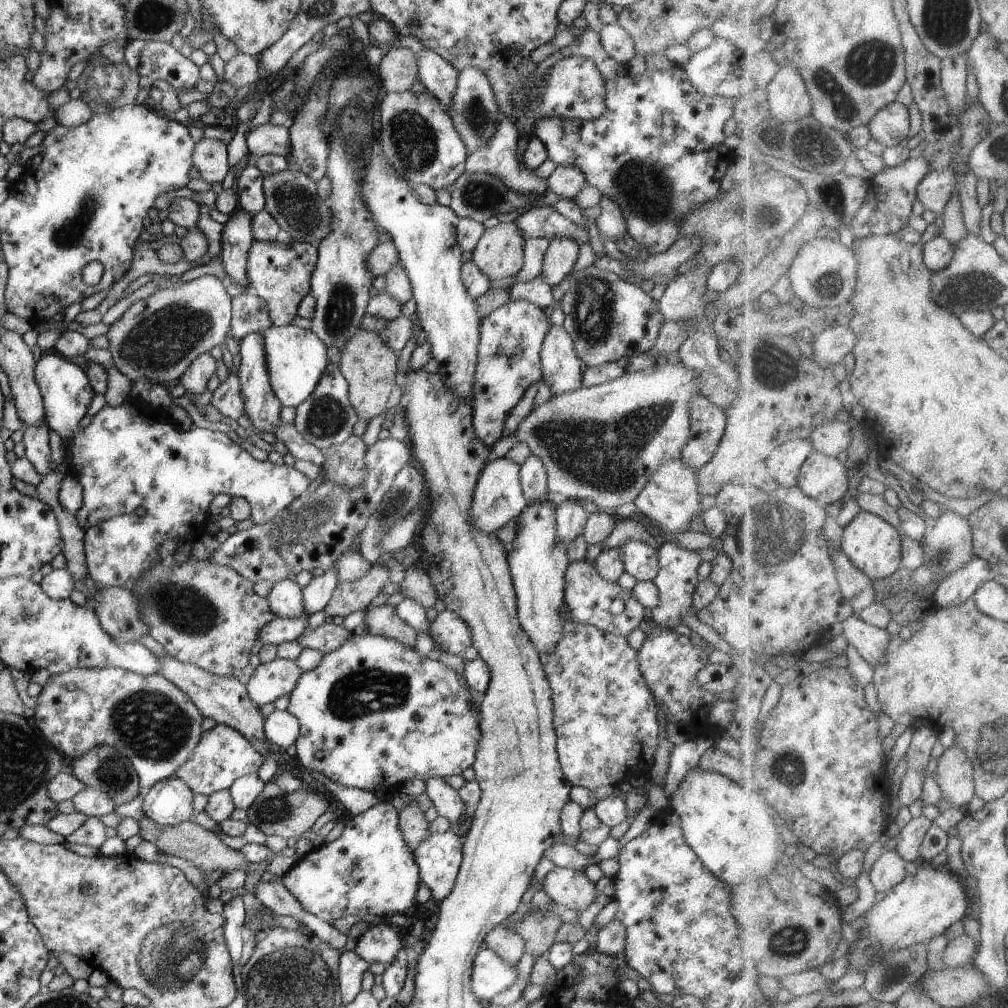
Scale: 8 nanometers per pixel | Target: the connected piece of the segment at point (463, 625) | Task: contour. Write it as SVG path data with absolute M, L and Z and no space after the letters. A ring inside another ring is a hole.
M448 609L430 623L429 634L436 647L462 658L466 648L473 644L467 622Z

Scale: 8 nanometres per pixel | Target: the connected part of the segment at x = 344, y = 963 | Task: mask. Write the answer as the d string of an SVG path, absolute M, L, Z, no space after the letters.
M343 950L339 956L339 991L345 1007L362 991L362 974L369 969L370 963L360 958L356 951Z

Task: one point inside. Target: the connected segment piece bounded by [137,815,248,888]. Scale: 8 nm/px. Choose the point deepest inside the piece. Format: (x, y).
(189, 840)

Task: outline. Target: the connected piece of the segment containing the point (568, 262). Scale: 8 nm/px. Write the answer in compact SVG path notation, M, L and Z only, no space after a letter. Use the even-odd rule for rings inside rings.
M554 237L543 258L541 275L551 286L558 285L574 268L578 258L579 244L572 237Z

